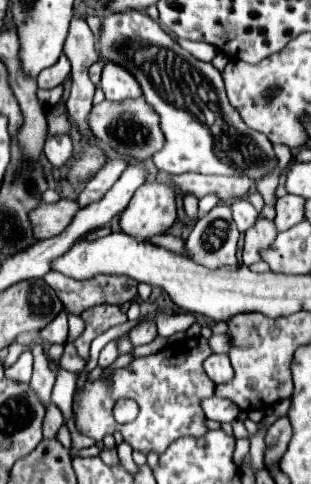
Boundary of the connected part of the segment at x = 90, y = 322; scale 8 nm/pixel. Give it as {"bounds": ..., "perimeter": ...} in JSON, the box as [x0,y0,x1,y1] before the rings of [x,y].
{"bounds":[73,304,127,362],"perimeter":[[[103,304],[103,306],[93,306],[93,308],[87,308],[83,314],[81,314],[83,322],[85,322],[85,330],[81,336],[77,336],[73,340],[75,348],[77,348],[77,354],[87,362],[89,360],[89,346],[91,342],[107,332],[109,328],[117,326],[117,324],[123,324],[127,322],[127,314],[121,312],[121,306],[109,306],[109,304]]]}

